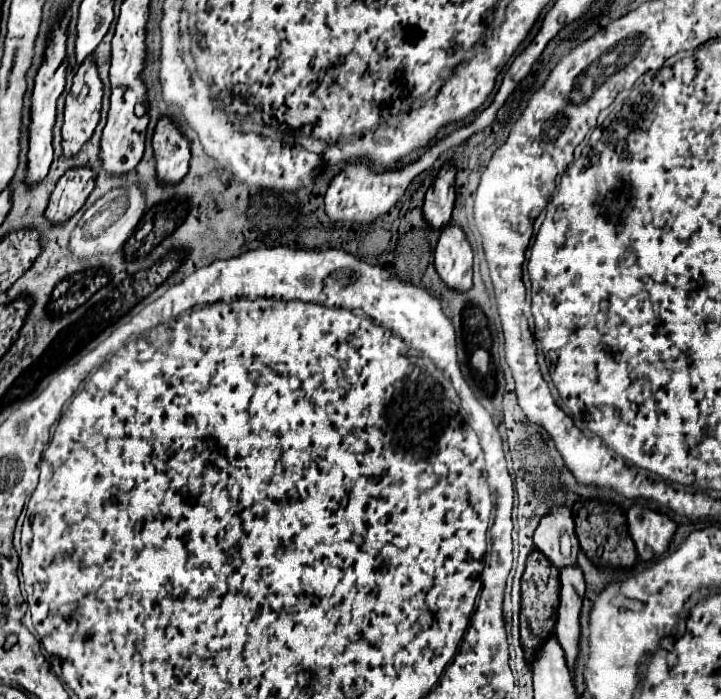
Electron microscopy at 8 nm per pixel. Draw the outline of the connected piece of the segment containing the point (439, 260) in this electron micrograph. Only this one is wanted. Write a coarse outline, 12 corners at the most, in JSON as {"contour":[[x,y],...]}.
{"contour":[[456,223],[442,229],[434,267],[450,289],[472,287],[472,247]]}

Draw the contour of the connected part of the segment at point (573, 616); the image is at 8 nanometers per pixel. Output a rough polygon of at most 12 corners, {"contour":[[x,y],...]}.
{"contour":[[560,573],[556,639],[574,673],[580,653],[584,577]]}

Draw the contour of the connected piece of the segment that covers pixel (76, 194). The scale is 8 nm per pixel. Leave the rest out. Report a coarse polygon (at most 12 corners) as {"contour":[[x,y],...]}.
{"contour":[[72,169],[46,207],[50,223],[68,221],[94,189],[90,169]]}

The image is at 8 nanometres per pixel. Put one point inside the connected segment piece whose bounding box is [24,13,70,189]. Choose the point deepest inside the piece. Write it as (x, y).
(49, 83)

